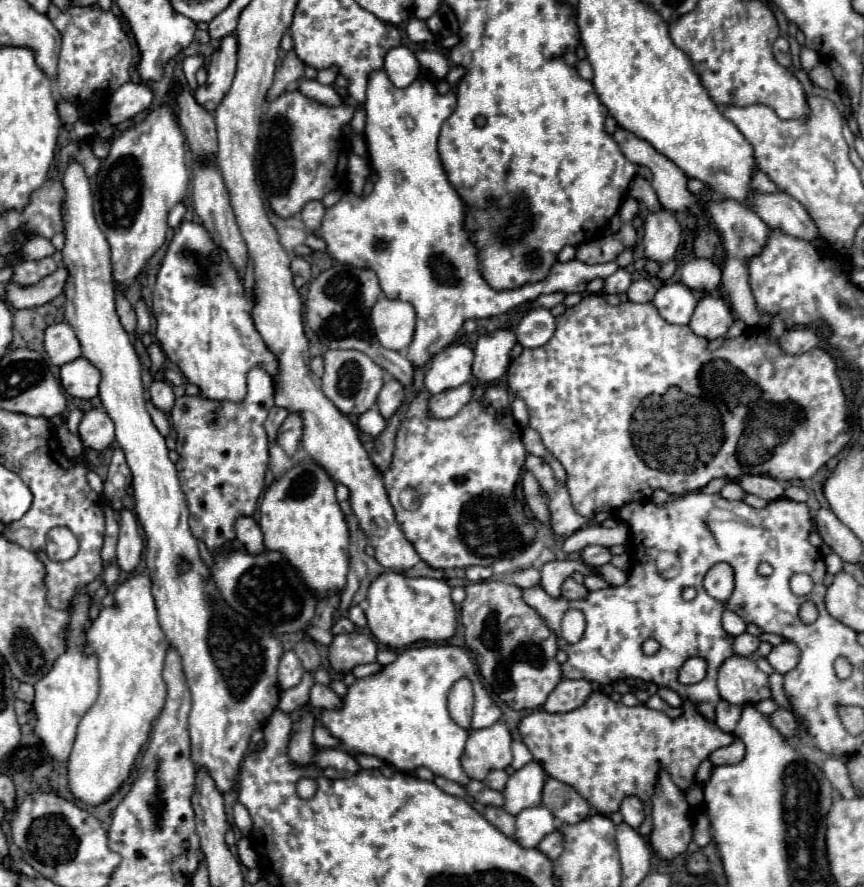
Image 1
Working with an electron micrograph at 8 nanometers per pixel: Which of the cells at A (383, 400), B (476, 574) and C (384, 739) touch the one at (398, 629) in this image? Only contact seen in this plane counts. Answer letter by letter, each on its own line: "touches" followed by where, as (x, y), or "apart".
A: apart
B: apart
C: touches (422, 643)

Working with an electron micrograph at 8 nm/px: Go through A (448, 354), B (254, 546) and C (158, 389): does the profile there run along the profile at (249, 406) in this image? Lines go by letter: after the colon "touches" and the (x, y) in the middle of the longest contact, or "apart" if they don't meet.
A: apart
B: touches (235, 523)
C: touches (172, 406)

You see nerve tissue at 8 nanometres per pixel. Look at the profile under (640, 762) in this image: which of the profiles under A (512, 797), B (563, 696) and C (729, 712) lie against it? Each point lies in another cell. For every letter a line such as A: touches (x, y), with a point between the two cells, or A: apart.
A: touches (541, 766)
B: touches (567, 711)
C: touches (722, 729)

